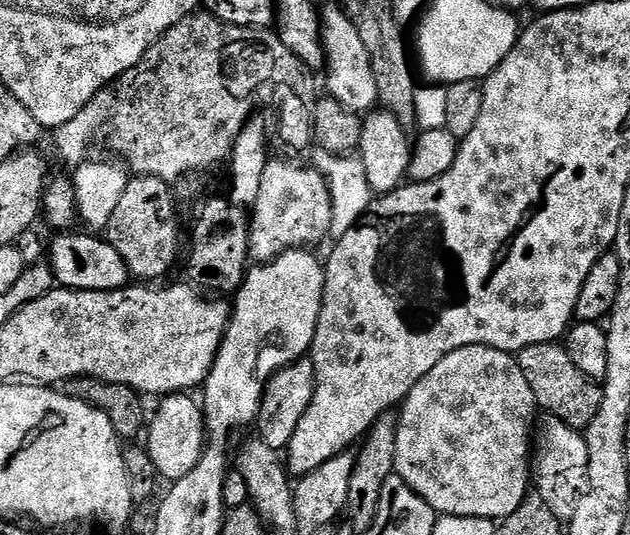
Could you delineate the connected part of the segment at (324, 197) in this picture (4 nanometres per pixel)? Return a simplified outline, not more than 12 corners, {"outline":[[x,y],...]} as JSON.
{"outline":[[268,160],[249,255],[272,261],[330,236],[318,168]]}

